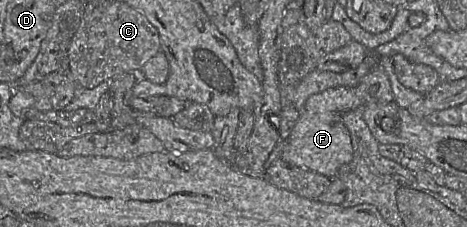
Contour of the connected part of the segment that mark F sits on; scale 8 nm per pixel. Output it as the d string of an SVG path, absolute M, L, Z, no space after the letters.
M382 69L373 70L355 87L330 88L310 96L299 111L299 118L290 135L284 140L281 159L330 179L336 177L339 168L353 158L351 137L343 122L343 114L356 108L364 109L369 103L391 101L390 79Z

